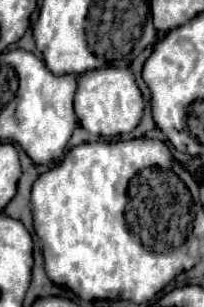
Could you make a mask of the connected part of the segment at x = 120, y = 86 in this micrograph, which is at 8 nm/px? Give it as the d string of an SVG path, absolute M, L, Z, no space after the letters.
M101 67L97 71L85 71L77 77L75 115L79 125L91 135L115 137L131 133L143 115L143 95L129 69Z

